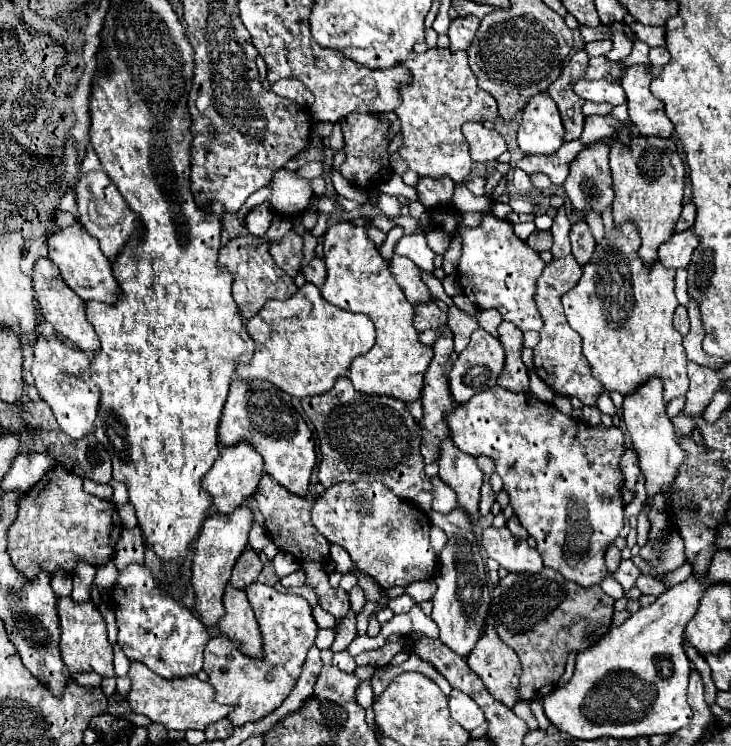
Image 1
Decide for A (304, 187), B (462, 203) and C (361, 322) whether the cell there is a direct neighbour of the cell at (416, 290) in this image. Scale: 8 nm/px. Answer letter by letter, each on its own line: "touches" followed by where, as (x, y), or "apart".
A: apart
B: apart
C: apart

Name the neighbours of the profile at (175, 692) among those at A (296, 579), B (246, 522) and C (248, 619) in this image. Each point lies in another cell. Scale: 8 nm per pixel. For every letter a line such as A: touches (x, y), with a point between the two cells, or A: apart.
A: apart
B: apart
C: apart

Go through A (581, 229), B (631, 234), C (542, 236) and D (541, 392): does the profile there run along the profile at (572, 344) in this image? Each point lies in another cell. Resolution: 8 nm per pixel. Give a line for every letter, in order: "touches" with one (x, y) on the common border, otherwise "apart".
A: touches (571, 250)
B: touches (578, 333)
C: touches (552, 239)
D: touches (543, 381)

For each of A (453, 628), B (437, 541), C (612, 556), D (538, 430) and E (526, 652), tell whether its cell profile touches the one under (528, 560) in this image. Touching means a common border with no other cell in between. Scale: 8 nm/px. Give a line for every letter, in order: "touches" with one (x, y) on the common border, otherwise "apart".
A: touches (479, 544)
B: apart
C: apart
D: touches (540, 555)
E: touches (527, 572)

